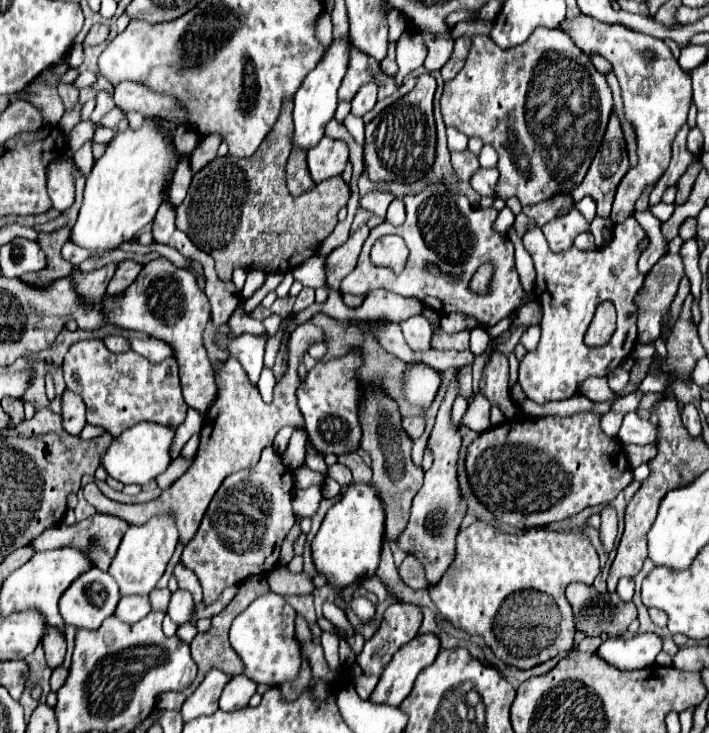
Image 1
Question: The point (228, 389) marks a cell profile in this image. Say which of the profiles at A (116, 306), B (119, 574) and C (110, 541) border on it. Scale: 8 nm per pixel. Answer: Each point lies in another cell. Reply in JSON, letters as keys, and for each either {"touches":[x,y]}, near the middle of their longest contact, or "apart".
{"A":{"touches":[215,395]},"B":{"touches":[161,515]},"C":{"touches":[114,515]}}

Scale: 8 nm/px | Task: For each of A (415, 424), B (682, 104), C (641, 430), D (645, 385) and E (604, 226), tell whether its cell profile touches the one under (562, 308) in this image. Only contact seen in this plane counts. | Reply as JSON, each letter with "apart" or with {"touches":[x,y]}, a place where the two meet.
{"A":"apart","B":{"touches":[625,219]},"C":"apart","D":"apart","E":{"touches":[608,240]}}

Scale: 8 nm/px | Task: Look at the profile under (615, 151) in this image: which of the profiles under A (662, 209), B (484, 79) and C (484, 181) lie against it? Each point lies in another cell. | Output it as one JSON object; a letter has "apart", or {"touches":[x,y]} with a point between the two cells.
{"A":"apart","B":{"touches":[594,156]},"C":"apart"}

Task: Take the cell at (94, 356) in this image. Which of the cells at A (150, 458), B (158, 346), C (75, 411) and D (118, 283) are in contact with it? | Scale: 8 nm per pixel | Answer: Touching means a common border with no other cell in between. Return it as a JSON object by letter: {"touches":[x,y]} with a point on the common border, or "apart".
{"A":{"touches":[146,420]},"B":{"touches":[149,359]},"C":{"touches":[83,402]},"D":"apart"}

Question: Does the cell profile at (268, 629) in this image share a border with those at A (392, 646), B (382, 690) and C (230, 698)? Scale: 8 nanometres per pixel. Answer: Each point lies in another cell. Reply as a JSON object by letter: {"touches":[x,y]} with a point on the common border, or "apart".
{"A":"apart","B":"apart","C":{"touches":[250,678]}}

